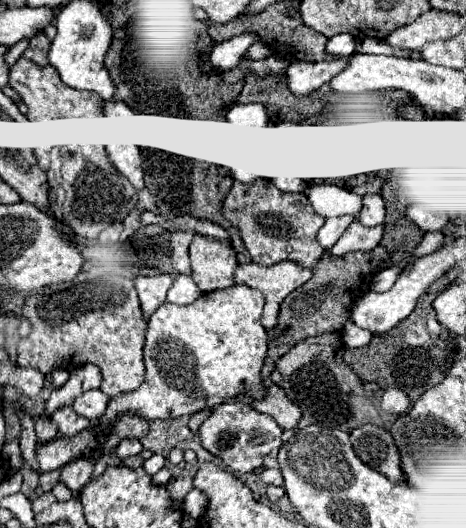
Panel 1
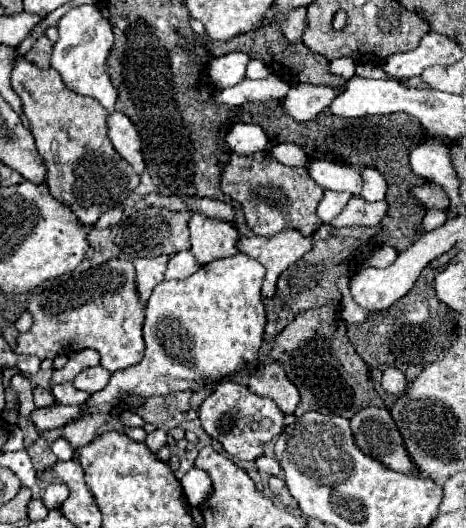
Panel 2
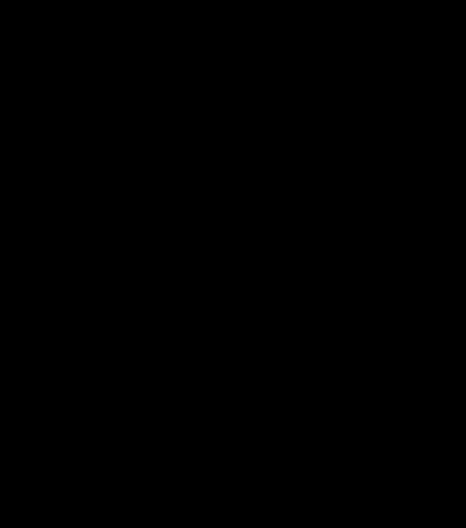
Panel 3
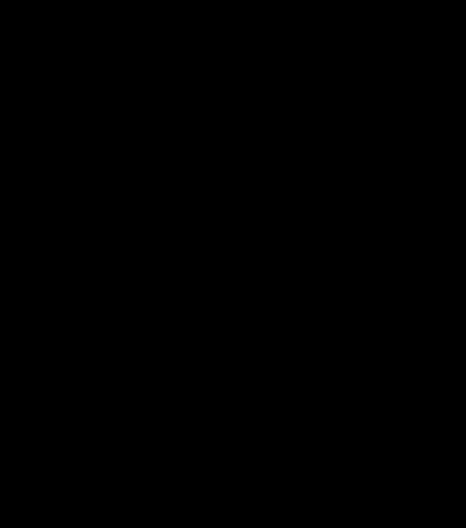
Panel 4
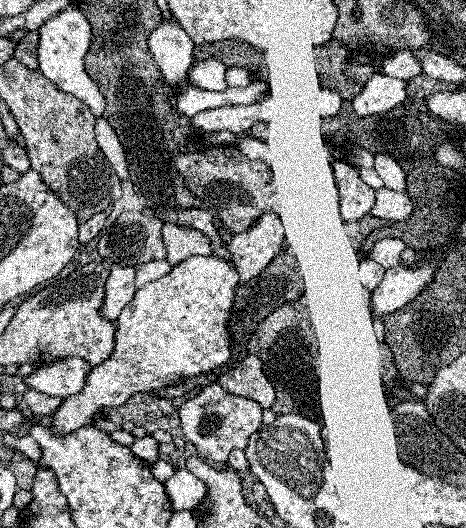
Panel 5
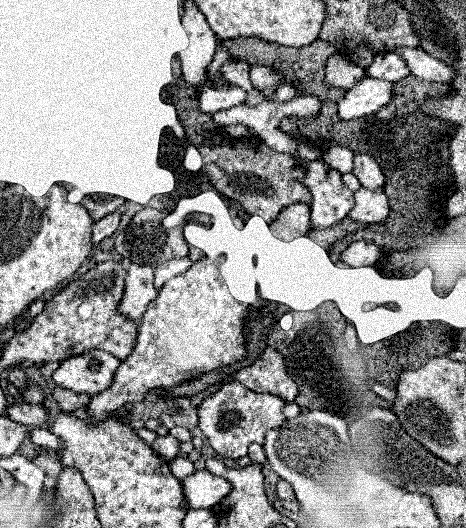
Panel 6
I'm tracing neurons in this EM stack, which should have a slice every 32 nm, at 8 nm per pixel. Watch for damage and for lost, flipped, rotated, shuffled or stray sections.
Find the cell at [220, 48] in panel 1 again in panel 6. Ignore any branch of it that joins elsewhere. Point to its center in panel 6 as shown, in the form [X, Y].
[236, 72]

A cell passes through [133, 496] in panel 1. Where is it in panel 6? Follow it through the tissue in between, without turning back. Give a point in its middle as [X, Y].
[141, 505]

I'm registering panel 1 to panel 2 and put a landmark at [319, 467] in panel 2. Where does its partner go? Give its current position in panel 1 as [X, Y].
[319, 475]

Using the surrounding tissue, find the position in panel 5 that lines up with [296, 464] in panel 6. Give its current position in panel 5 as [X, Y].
[272, 468]

